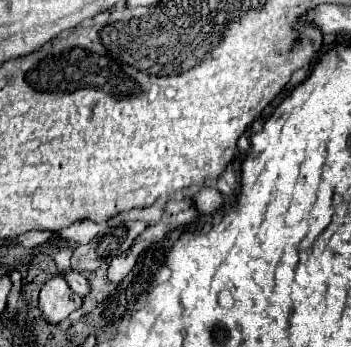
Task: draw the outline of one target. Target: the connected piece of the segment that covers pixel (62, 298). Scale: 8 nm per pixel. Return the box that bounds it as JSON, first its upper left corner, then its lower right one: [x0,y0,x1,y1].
[40,274,82,324]

